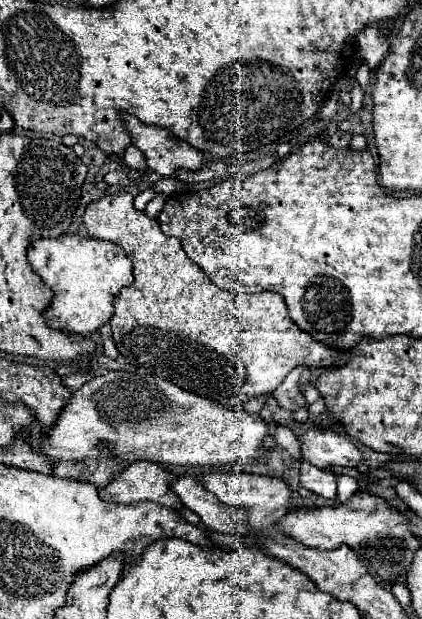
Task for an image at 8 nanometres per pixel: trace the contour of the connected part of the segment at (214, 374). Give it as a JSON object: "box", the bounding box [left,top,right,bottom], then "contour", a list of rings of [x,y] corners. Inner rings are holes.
{"box":[82,192,350,410],"contour":[[[128,192],[110,194],[90,202],[82,216],[84,226],[92,238],[110,240],[122,246],[134,264],[134,284],[124,288],[114,300],[114,314],[110,320],[114,344],[130,364],[146,368],[150,374],[170,380],[182,390],[234,410],[244,406],[250,398],[272,394],[274,388],[296,366],[332,368],[344,366],[346,360],[350,360],[348,352],[326,348],[312,336],[306,336],[306,332],[298,330],[298,326],[288,318],[284,298],[276,292],[240,296],[210,284],[206,274],[186,256],[180,240],[162,234],[158,222],[148,218],[144,212],[134,210],[132,202],[134,198]]]}

